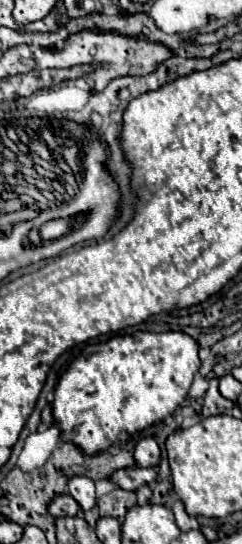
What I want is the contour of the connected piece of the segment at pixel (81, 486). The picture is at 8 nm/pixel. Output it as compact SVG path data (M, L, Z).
M71 477L67 481L67 491L69 495L79 503L83 511L91 509L97 503L95 497L95 483L89 477Z

